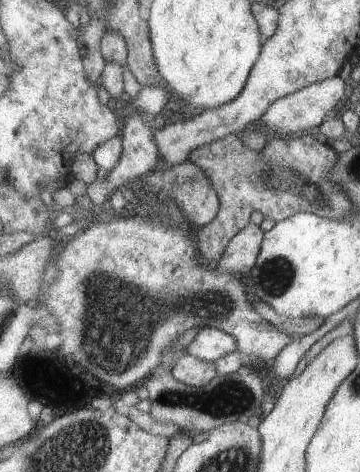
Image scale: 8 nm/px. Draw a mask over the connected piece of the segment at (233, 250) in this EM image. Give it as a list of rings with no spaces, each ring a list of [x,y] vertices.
[[[251,221],[249,226],[245,226],[231,240],[225,254],[218,261],[219,272],[238,272],[247,276],[259,257],[265,233],[255,222]]]

